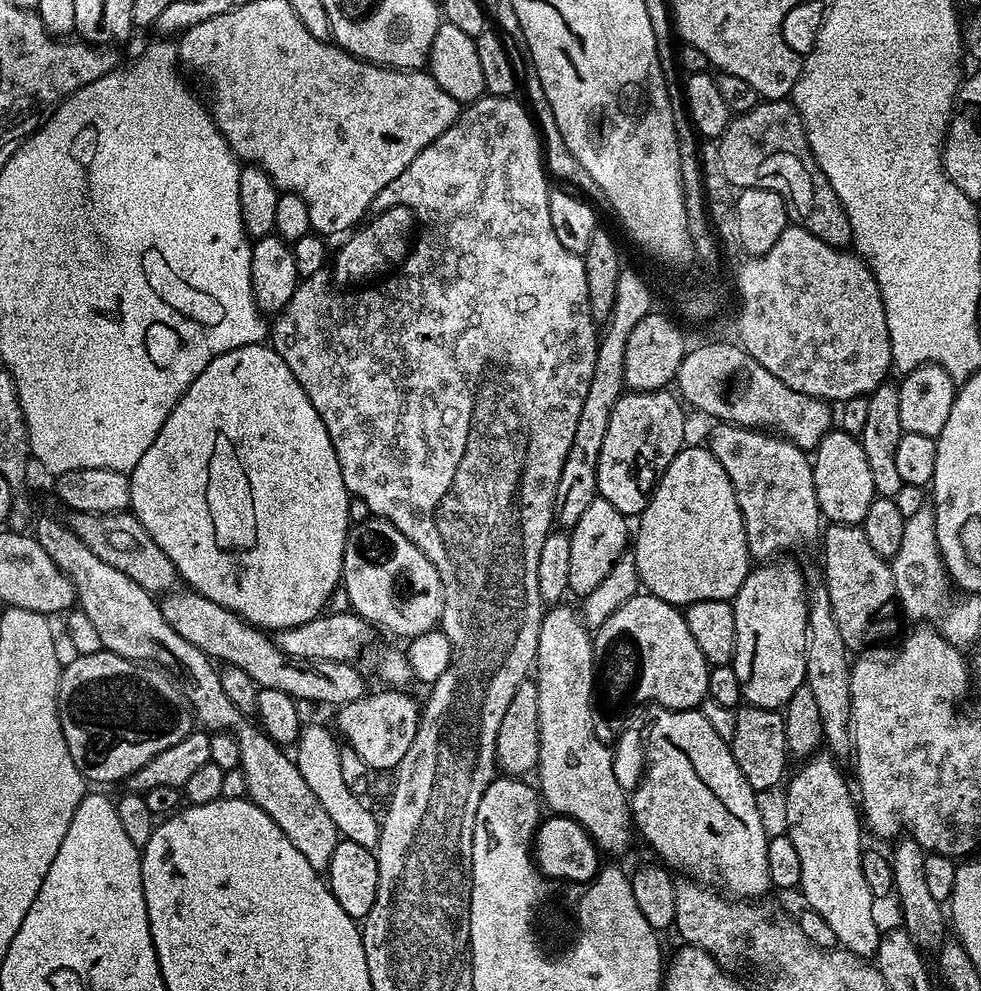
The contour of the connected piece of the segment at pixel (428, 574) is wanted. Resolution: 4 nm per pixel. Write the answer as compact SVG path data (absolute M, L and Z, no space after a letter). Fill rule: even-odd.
M371 518L360 524L353 523L348 530L348 541L344 551L344 575L342 592L348 595L351 611L377 629L385 628L396 636L411 638L418 634L433 631L440 623L444 595L442 594L442 578L438 578L438 570L434 570L434 562L402 534L388 520Z

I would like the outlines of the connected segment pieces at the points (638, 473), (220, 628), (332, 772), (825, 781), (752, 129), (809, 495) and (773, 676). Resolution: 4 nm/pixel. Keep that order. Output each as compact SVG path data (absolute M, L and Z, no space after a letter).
M661 390L658 392L634 392L629 391L627 394L621 395L619 402L614 406L614 410L610 414L610 426L606 426L606 438L602 438L602 454L598 454L598 474L596 475L596 490L599 499L610 502L610 506L614 506L614 510L618 510L621 514L629 518L639 517L640 513L646 510L648 505L648 497L651 496L653 488L656 486L660 475L664 473L670 466L670 462L678 455L680 449L685 447L684 440L684 411L685 405L681 403L675 395L671 396L671 391Z
M173 590L159 601L166 622L186 642L198 646L213 661L233 664L238 670L246 670L250 678L260 688L282 690L290 694L296 701L309 700L312 704L336 704L343 706L359 700L365 695L364 676L352 662L334 662L333 660L297 660L295 656L287 656L278 650L275 639L267 631L261 630L240 616L228 612L218 602L210 602L210 598L200 596L191 590Z
M308 723L301 729L300 736L294 748L294 759L299 773L305 779L307 786L313 790L318 802L330 815L340 834L347 840L358 842L360 846L375 851L380 843L380 825L377 816L364 806L365 801L353 794L343 781L341 764L341 745L339 739L326 728L318 724Z
M821 750L805 759L804 764L800 768L800 772L796 772L787 781L788 793L784 796L784 820L788 823L788 828L786 828L786 834L790 838L790 842L794 842L794 846L798 850L798 859L802 861L802 878L800 879L799 891L804 892L804 900L809 909L818 914L822 914L822 918L826 918L826 922L831 928L834 929L834 934L836 935L836 942L839 947L843 948L845 952L852 952L855 956L861 958L872 958L875 957L876 947L880 941L882 935L881 929L876 929L876 912L872 909L872 904L874 904L874 898L870 894L870 886L866 886L866 878L862 874L862 843L860 844L860 828L862 829L862 816L858 811L857 801L854 799L853 789L850 787L848 789L848 784L844 781L844 776L840 773L840 768L838 765L837 757L835 755L829 754L827 751Z
M761 99L749 112L729 119L728 129L718 138L718 145L722 173L733 189L765 188L777 192L788 205L789 213L800 219L799 227L810 230L810 234L835 248L847 249L852 244L846 210L810 150L795 104L787 99Z
M724 422L712 432L710 451L722 462L722 470L726 470L734 486L746 526L748 554L753 561L771 561L775 552L800 548L821 535L822 517L814 490L812 460L805 449L771 431Z
M768 562L763 566L751 569L742 582L738 594L731 601L734 610L734 634L736 649L732 655L732 669L738 674L740 695L755 708L783 709L788 703L790 694L805 683L806 670L806 638L808 637L808 602L809 589L804 589L804 576L792 564L776 564Z

